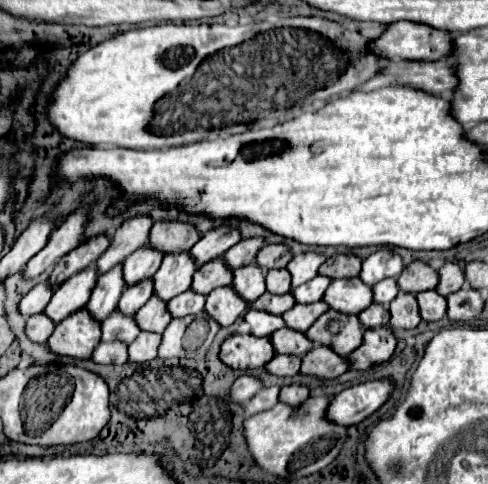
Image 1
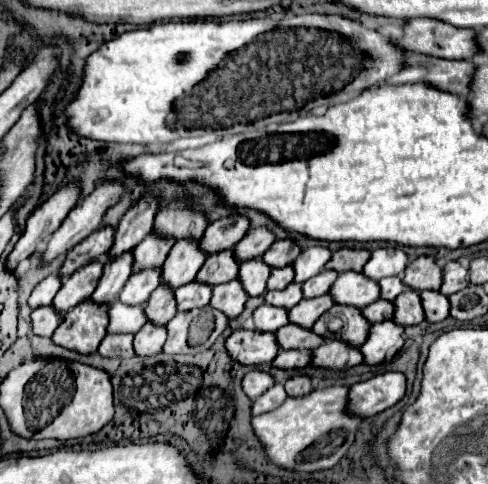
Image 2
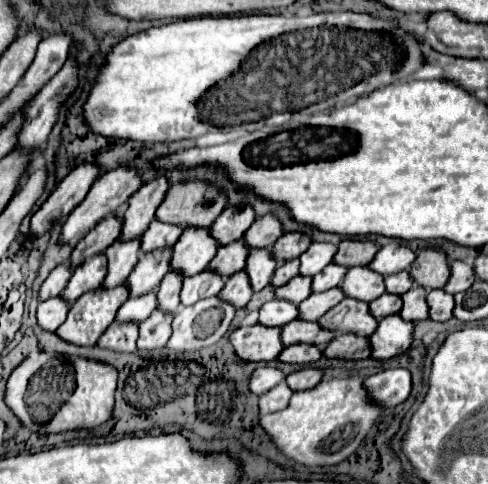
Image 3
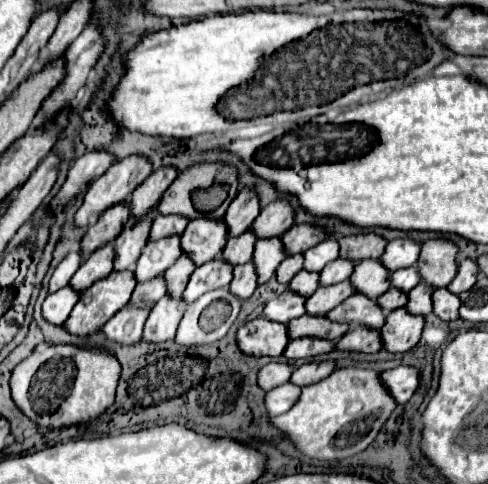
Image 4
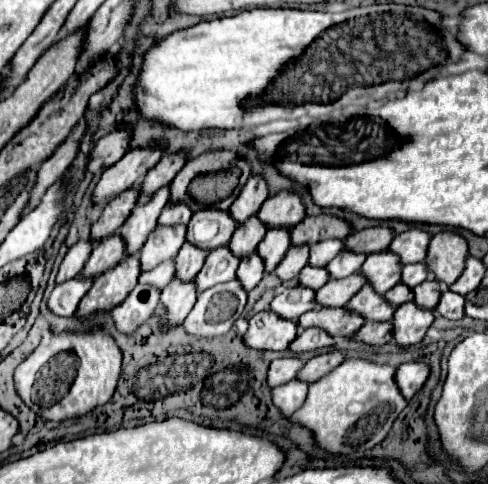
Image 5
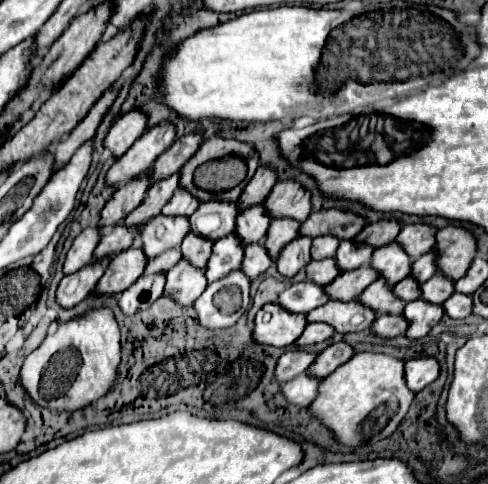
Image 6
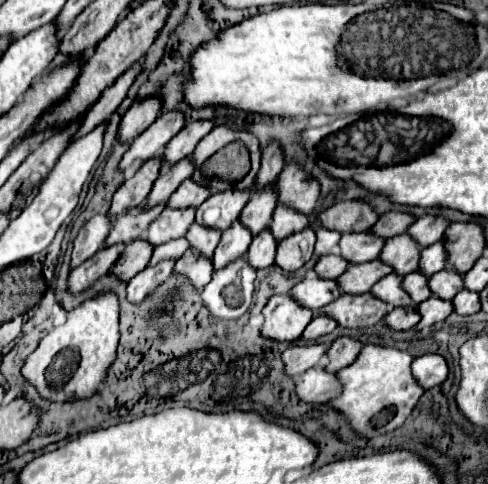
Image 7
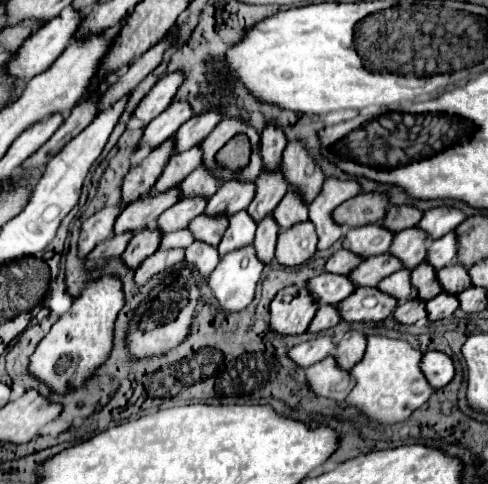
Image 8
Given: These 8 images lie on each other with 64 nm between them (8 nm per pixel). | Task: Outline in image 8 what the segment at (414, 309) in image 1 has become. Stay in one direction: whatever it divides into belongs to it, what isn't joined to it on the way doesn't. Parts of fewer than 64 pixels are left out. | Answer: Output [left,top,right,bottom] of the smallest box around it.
[438,264,472,294]

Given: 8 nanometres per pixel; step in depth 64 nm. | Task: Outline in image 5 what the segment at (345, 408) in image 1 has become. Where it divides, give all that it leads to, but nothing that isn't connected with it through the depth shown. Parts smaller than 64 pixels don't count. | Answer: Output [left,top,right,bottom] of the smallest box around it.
[396,362,430,400]

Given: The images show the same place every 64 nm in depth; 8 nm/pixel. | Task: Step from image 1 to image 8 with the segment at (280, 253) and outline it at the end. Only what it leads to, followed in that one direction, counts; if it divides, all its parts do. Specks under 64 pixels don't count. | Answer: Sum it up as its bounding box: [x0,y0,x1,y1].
[334,192,388,226]

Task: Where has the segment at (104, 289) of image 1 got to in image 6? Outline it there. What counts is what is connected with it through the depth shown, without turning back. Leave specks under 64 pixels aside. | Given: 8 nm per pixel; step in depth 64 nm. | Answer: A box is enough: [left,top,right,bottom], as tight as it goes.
[126,172,180,226]

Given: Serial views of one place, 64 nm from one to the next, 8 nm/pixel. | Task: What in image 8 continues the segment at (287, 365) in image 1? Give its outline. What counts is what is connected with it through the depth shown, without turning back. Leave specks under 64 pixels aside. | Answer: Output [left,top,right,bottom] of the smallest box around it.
[308,304,342,334]

